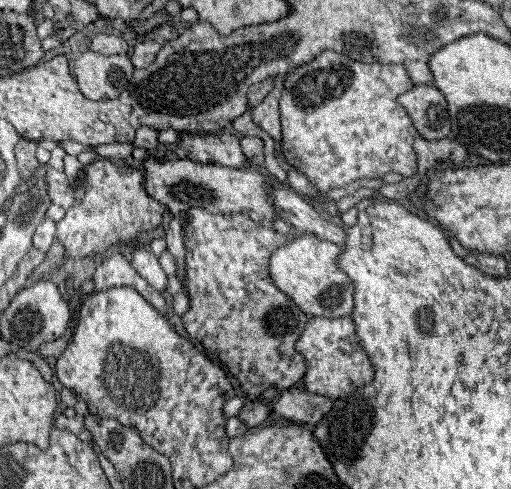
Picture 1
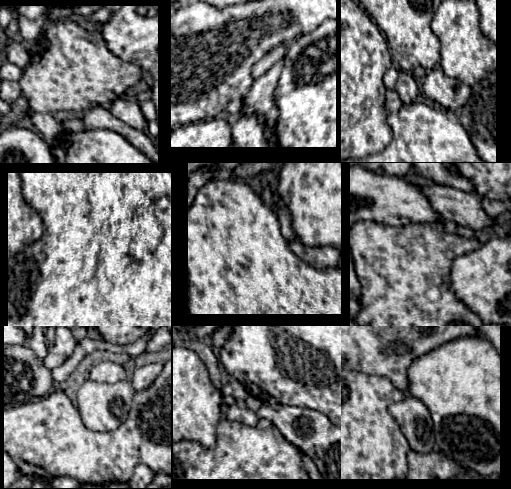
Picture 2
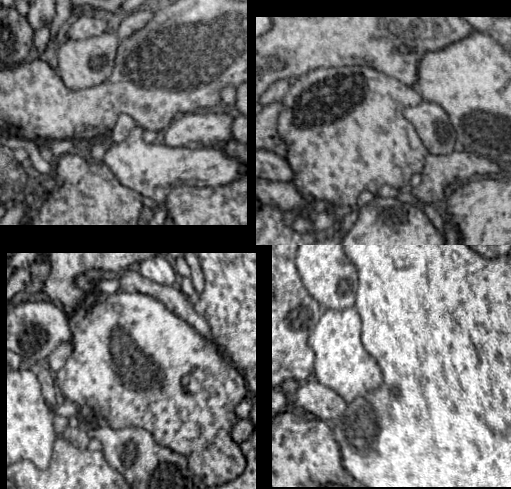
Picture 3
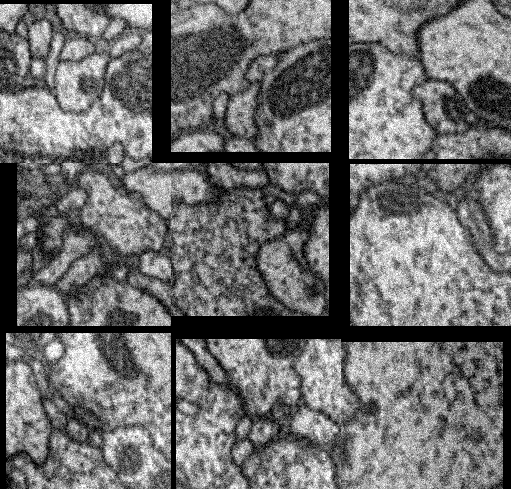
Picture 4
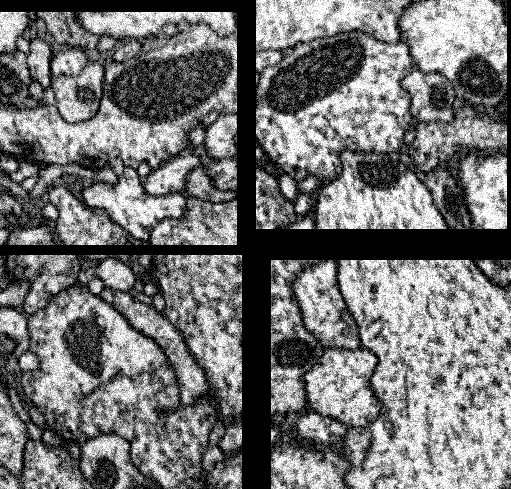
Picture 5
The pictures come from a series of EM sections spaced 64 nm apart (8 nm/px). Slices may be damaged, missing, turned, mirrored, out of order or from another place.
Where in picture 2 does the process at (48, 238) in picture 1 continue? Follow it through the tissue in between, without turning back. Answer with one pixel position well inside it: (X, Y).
(10, 92)

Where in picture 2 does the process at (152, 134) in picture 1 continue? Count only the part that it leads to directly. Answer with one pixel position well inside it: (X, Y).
(142, 478)

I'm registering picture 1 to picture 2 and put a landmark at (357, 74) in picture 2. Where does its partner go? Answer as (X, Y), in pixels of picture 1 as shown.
(187, 416)

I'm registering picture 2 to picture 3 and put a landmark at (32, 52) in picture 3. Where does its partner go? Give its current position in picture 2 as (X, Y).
(53, 392)

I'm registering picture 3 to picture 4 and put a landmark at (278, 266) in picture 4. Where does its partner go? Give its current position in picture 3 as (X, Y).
(316, 263)

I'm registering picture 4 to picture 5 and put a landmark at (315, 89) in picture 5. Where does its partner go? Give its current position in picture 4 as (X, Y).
(312, 95)

